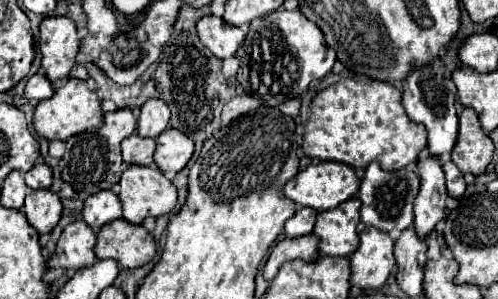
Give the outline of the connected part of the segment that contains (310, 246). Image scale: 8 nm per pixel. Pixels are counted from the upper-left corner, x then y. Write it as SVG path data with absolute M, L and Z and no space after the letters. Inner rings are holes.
M303 235L303 237L297 237L297 239L283 239L279 241L269 259L267 259L267 265L265 265L265 271L263 271L263 277L265 281L271 281L275 277L275 273L279 271L279 267L287 261L293 261L293 259L301 259L301 261L307 261L307 263L313 263L319 259L319 251L317 251L317 237L315 235Z

